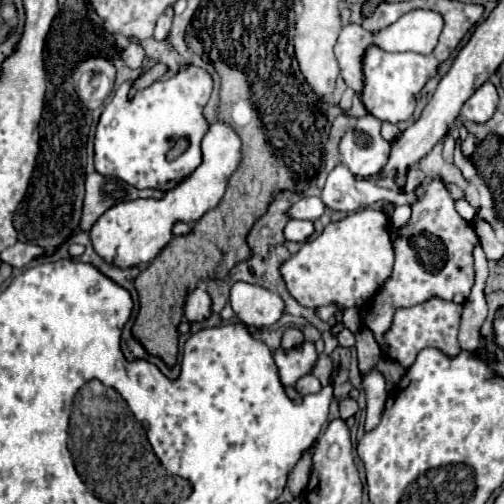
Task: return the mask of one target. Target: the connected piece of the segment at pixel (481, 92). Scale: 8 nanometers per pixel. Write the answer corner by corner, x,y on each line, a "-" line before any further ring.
487,81
465,101
465,105
461,109
461,117
465,121
485,123
493,117
493,113
497,109
497,103
499,103
497,87
491,81

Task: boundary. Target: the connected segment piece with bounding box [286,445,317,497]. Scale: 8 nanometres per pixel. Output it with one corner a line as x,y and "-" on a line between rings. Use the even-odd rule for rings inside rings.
315,445
311,449
307,449
307,453
303,453
303,457
299,459
299,463
293,467
289,481
286,487
293,493
293,497
301,497
306,491
311,475
311,465
313,465
313,453
315,453

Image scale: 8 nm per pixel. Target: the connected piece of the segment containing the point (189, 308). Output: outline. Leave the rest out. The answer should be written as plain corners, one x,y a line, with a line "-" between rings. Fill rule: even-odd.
197,287
187,297
185,317
189,319
189,323
197,323
197,321
205,321
209,315
211,315
211,299
203,287

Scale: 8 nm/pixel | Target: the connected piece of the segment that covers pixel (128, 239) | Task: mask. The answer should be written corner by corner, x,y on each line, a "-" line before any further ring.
215,119
201,141
201,163
199,167
185,177
175,189
167,191
161,199
135,199
123,201
107,209
91,227
91,243
95,251
109,263
115,263
123,269
127,267
145,267
155,259
173,239
175,223
197,223
207,211
215,209
227,189
229,177
241,163
241,141
235,129
225,121

